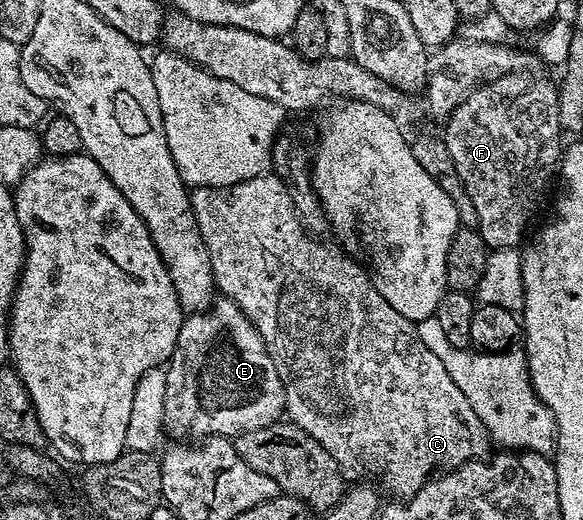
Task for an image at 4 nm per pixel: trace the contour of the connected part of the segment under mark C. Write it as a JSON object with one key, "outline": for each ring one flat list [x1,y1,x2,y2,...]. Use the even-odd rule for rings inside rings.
{"outline":[[261,175,243,181,237,185,231,185,225,189,198,189,193,188,192,214,196,217,196,226,204,240,204,246,208,252,208,258,212,264,212,280,215,288,220,289,225,298,232,300,238,308,248,316,248,322,256,328,256,333,262,339,266,351,272,360,272,367,278,371,278,375,284,384,284,409,290,416,291,424,296,425,306,435,310,435,321,447,332,456,337,463,343,462,343,457,353,457,364,469,380,476,380,481,393,493,393,498,407,499,413,497,429,480,433,471,451,471,459,465,465,465,467,461,484,459,489,456,490,434,488,428,480,422,478,415,470,407,466,395,458,391,458,387,450,379,446,367,442,367,442,361,438,359,420,341,416,334,416,325,408,321,382,295,372,286,371,276,363,268,355,265,351,256,345,255,339,248,331,249,323,245,320,239,309,235,304,225,297,216,296,209,292,205,291,197,285,184,275,175]]}

